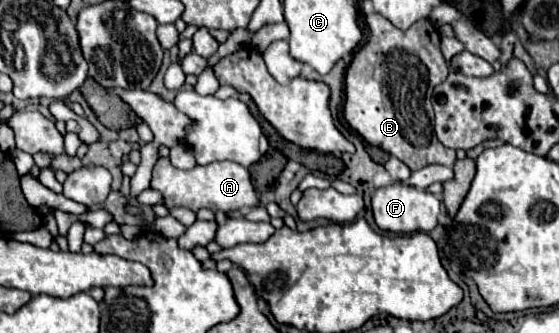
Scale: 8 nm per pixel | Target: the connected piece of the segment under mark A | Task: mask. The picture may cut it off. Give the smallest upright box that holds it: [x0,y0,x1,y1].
[151,157,259,211]

